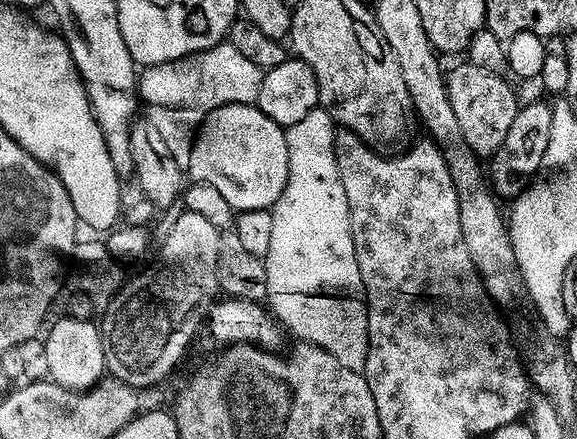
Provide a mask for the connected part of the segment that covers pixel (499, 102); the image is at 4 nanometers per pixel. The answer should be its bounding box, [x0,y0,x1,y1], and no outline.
[444,61,519,157]

